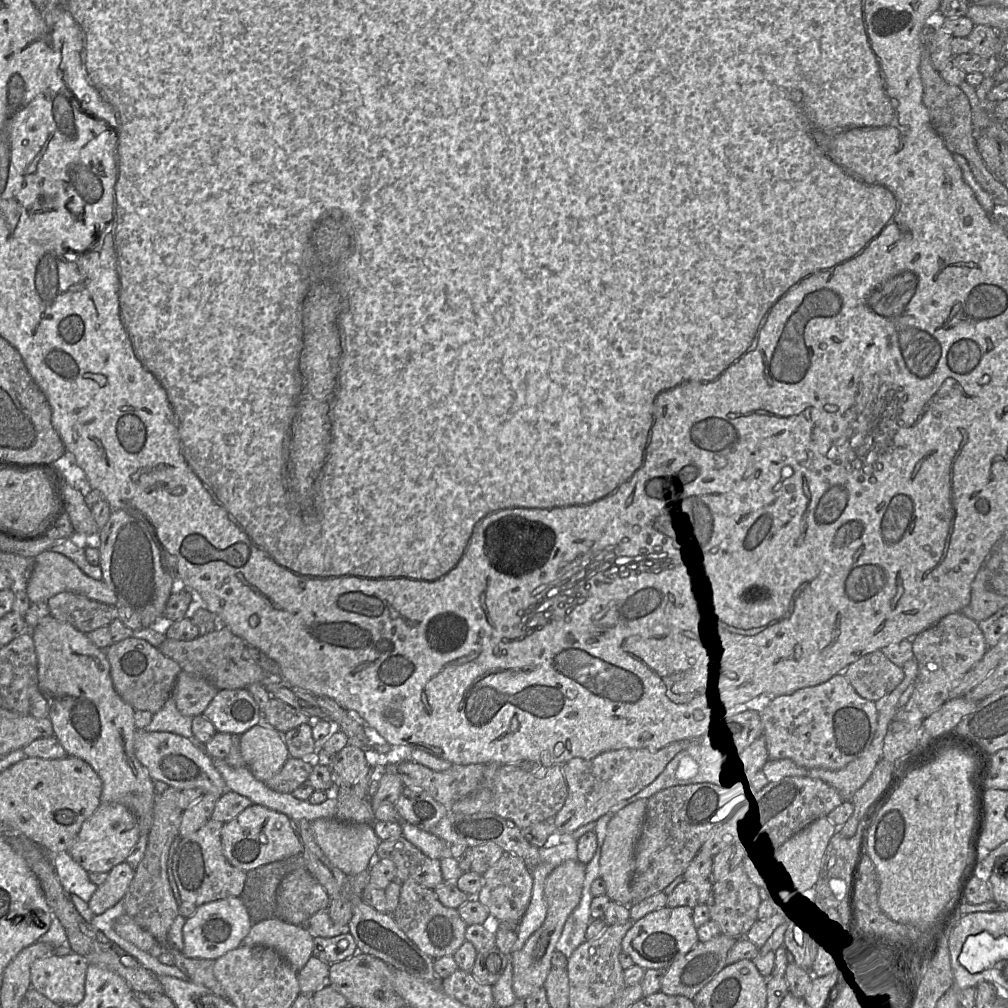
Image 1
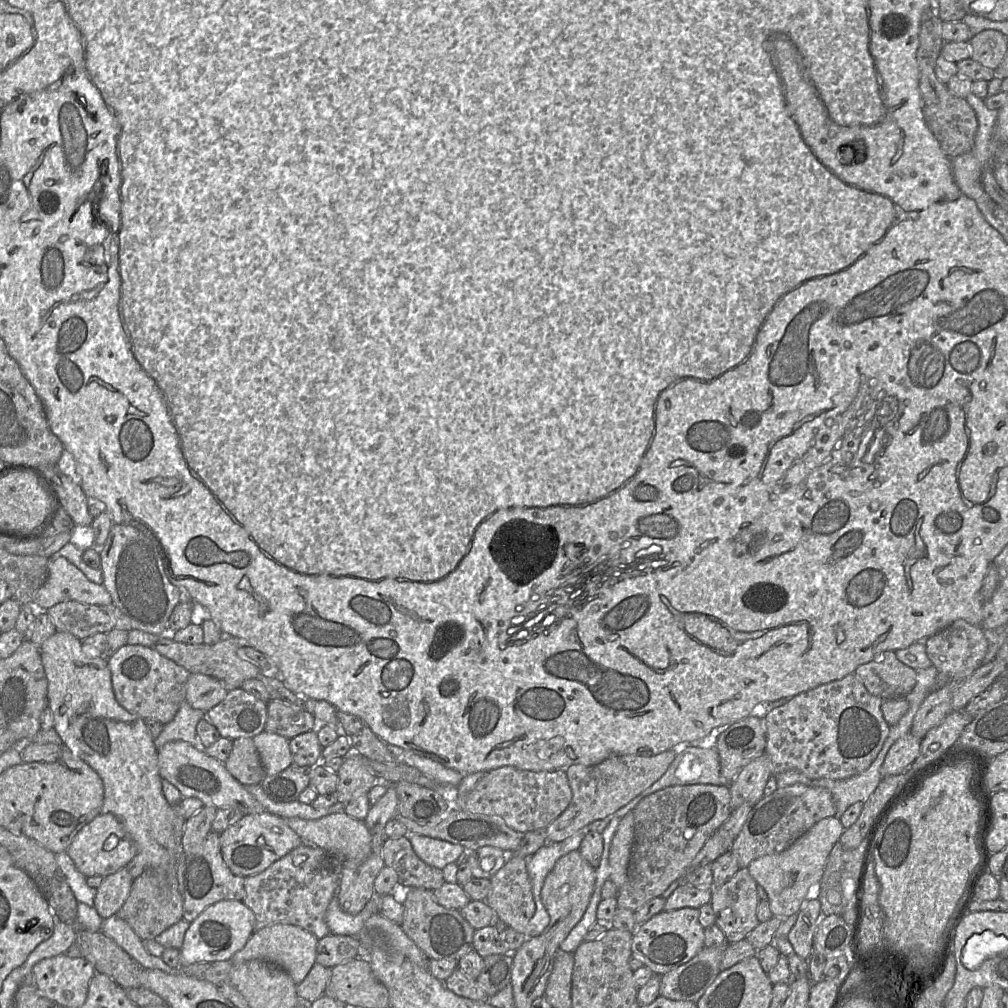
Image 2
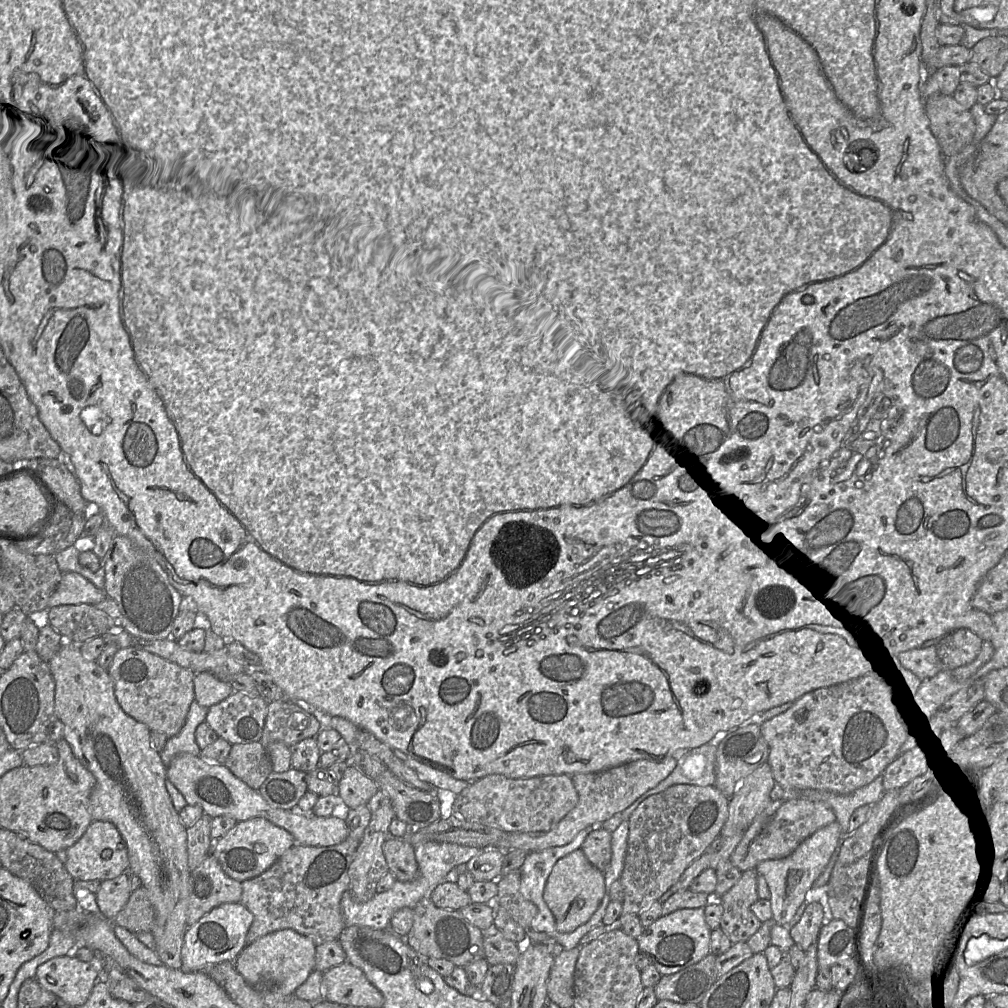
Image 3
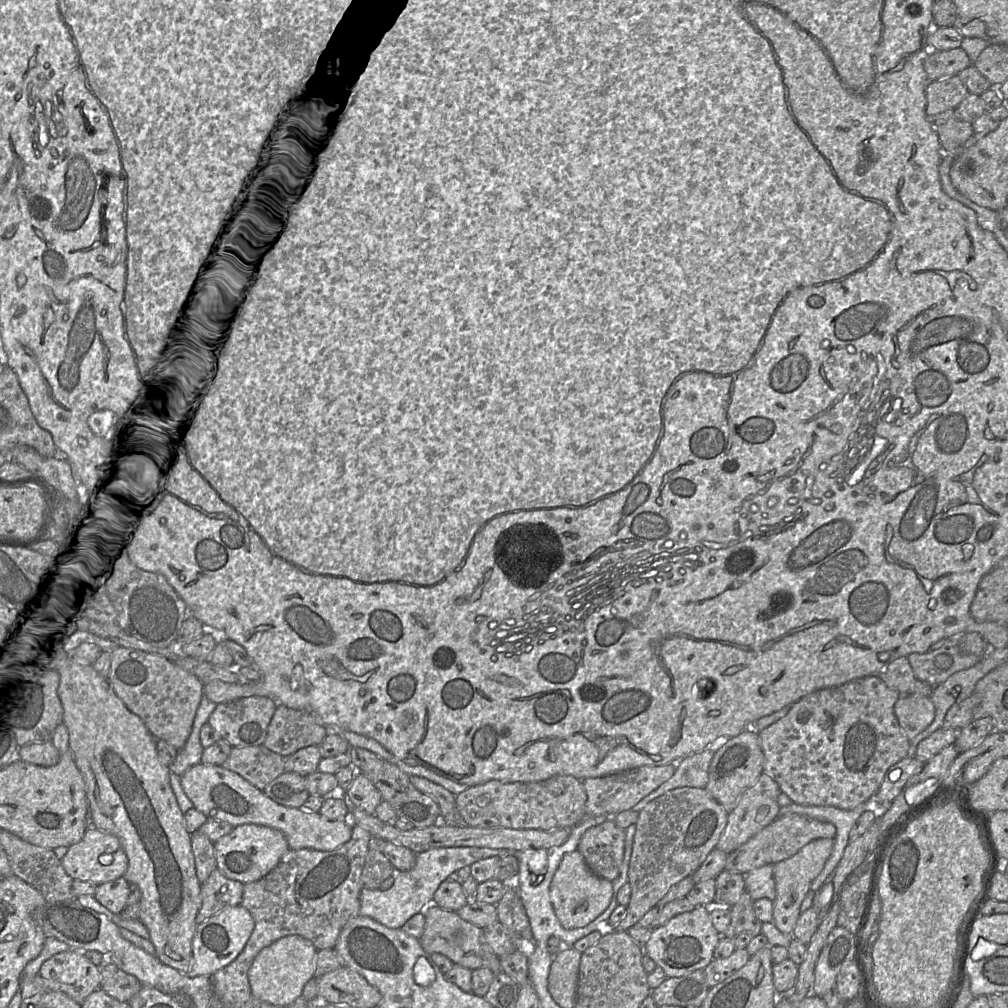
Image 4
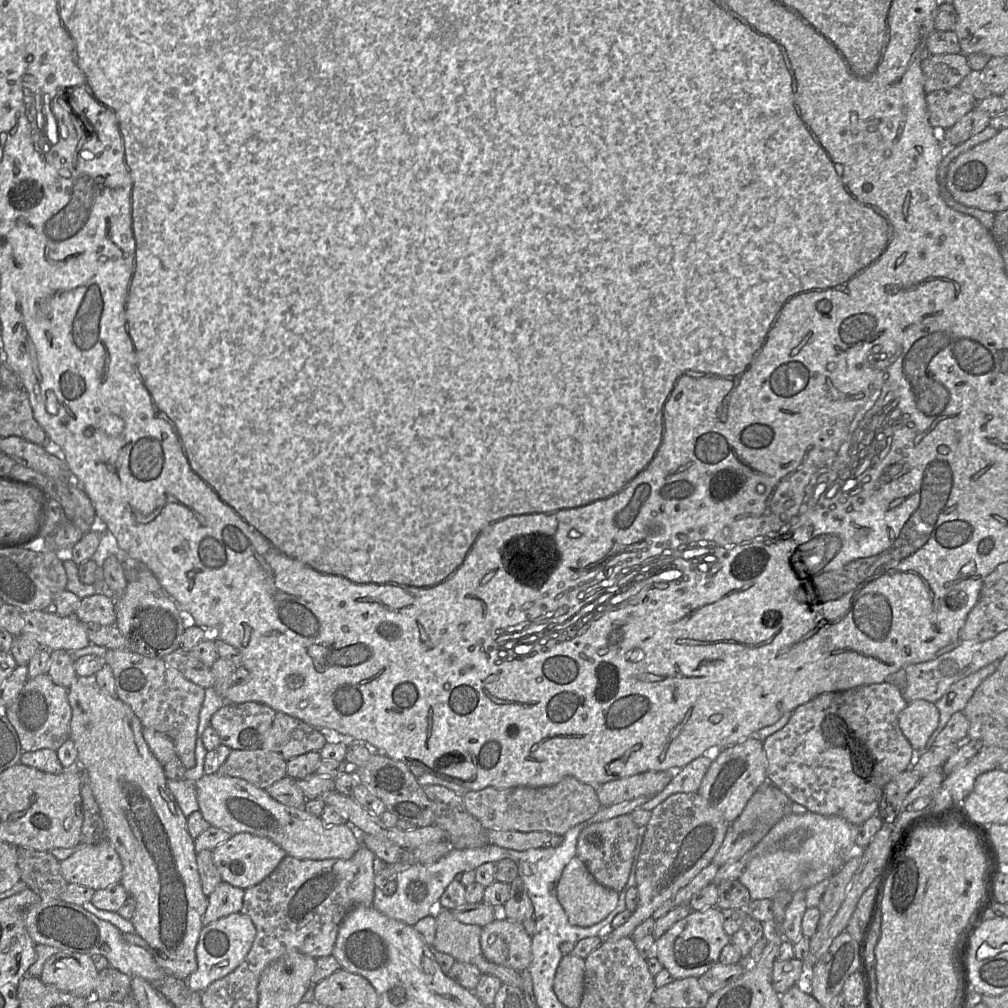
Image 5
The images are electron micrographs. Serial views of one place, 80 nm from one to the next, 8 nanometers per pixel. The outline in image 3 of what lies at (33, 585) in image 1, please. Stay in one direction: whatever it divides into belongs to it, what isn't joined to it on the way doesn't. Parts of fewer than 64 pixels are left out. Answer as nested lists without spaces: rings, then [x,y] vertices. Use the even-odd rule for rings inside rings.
[[[76,572],[62,573],[61,580],[51,595],[48,608],[63,604],[95,605],[107,598],[104,589],[99,589]]]

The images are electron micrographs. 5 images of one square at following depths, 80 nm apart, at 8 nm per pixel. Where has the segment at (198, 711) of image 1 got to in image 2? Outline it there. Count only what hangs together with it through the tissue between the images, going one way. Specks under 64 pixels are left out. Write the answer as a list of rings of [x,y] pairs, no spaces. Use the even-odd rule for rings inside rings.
[[[190,674],[185,702],[192,708],[206,713],[219,704],[227,693],[228,690],[217,679],[204,674]]]

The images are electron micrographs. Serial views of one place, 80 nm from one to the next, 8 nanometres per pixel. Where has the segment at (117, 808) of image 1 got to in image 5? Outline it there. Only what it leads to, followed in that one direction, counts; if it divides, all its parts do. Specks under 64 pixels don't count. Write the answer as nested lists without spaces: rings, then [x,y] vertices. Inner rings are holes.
[[[109,840],[96,844],[80,843],[74,852],[60,862],[61,874],[70,883],[104,889],[119,883],[122,878],[122,863]]]

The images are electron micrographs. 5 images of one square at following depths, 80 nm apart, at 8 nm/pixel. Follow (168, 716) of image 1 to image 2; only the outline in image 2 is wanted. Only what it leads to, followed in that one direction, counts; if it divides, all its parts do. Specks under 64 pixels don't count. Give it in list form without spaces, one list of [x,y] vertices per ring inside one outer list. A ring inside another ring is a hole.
[[[184,701],[174,719],[163,725],[160,735],[154,739],[157,752],[166,743],[175,740],[186,741],[196,749],[204,751],[205,747],[196,733],[196,726],[203,718],[206,718],[205,712],[192,708]]]

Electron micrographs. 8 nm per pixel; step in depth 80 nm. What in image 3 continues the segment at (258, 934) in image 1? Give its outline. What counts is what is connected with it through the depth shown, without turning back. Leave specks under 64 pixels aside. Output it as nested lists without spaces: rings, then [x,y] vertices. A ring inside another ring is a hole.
[[[278,930],[246,945],[233,963],[249,985],[259,989],[266,983],[275,984],[284,997],[292,997],[315,969],[316,946],[309,937],[295,930]]]

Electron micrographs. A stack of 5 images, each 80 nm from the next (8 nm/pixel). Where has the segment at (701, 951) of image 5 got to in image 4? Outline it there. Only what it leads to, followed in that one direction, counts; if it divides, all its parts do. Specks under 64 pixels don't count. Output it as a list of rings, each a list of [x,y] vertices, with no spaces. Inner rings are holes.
[[[696,906],[691,912],[679,914],[665,925],[651,931],[644,953],[662,968],[667,978],[680,977],[699,969],[705,969],[713,960],[714,949],[721,935],[710,918],[711,906]]]

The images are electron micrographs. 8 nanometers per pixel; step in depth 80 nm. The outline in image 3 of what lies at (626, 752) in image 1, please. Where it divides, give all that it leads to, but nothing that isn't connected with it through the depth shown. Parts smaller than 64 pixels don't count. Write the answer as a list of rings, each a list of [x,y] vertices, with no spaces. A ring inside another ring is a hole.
[[[667,757],[662,761],[637,760],[600,772],[578,773],[573,776],[572,782],[578,793],[577,805],[554,827],[548,831],[508,832],[503,834],[495,846],[505,851],[521,849],[526,852],[540,851],[569,843],[579,831],[602,822],[621,813],[637,798],[651,788],[657,786],[675,768],[677,757]]]

